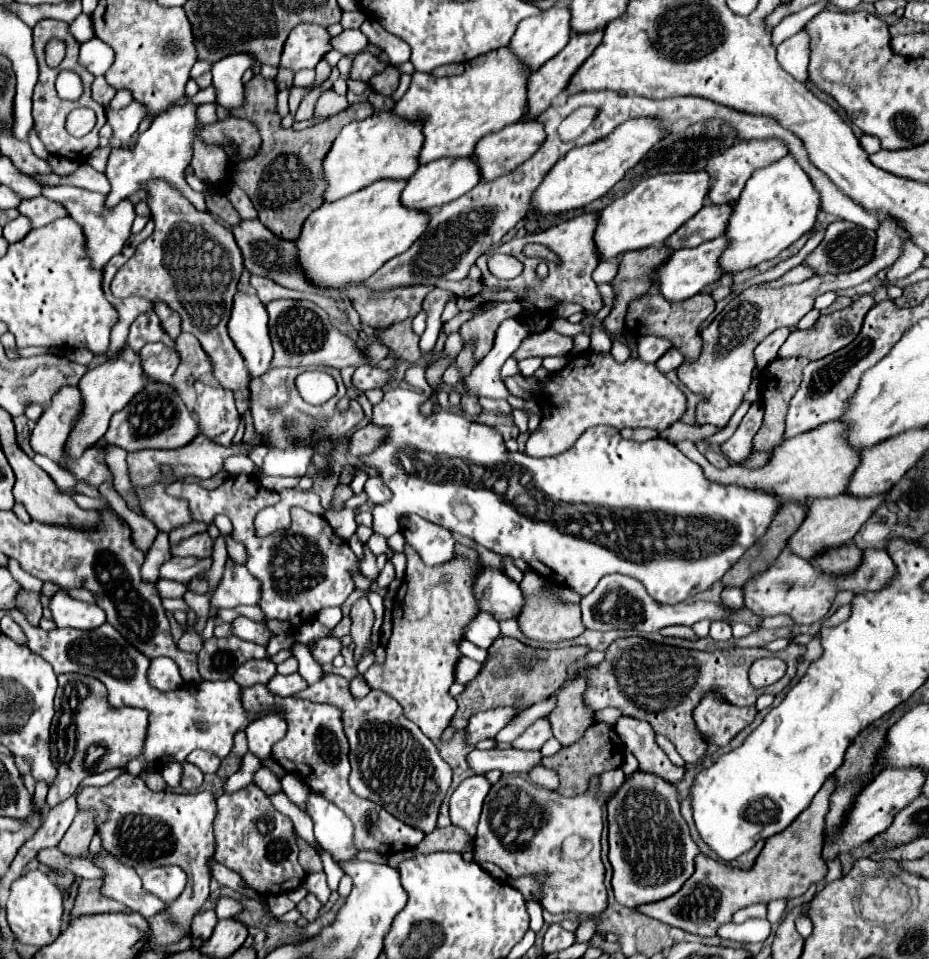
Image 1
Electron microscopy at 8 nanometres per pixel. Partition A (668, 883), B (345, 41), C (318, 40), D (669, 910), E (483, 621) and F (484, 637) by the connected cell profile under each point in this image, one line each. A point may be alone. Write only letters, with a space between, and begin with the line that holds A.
A
B
C
D
E F

